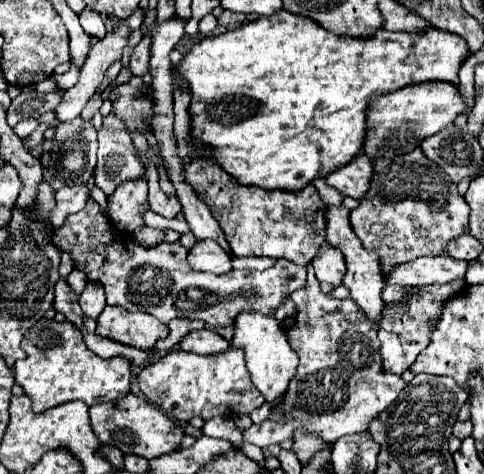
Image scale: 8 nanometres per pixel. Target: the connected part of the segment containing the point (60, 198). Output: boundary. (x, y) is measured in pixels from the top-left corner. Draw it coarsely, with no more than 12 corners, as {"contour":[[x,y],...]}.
{"contour":[[86,185],[62,187],[50,223],[60,229],[78,213],[88,197]]}

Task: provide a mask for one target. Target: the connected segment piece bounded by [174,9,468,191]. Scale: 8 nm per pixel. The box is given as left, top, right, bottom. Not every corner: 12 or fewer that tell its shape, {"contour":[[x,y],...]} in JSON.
{"contour":[[286,9],[196,43],[192,137],[240,185],[348,165],[372,97],[460,85],[448,31]]}

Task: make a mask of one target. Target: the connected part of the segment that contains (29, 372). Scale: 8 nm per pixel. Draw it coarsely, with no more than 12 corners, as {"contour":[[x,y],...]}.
{"contour":[[40,319],[14,365],[34,413],[130,393],[130,361],[102,359],[68,321]]}

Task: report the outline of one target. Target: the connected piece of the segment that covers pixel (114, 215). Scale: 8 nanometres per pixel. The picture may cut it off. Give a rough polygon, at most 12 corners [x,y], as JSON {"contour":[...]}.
{"contour":[[146,179],[124,181],[108,199],[116,229],[144,225]]}

